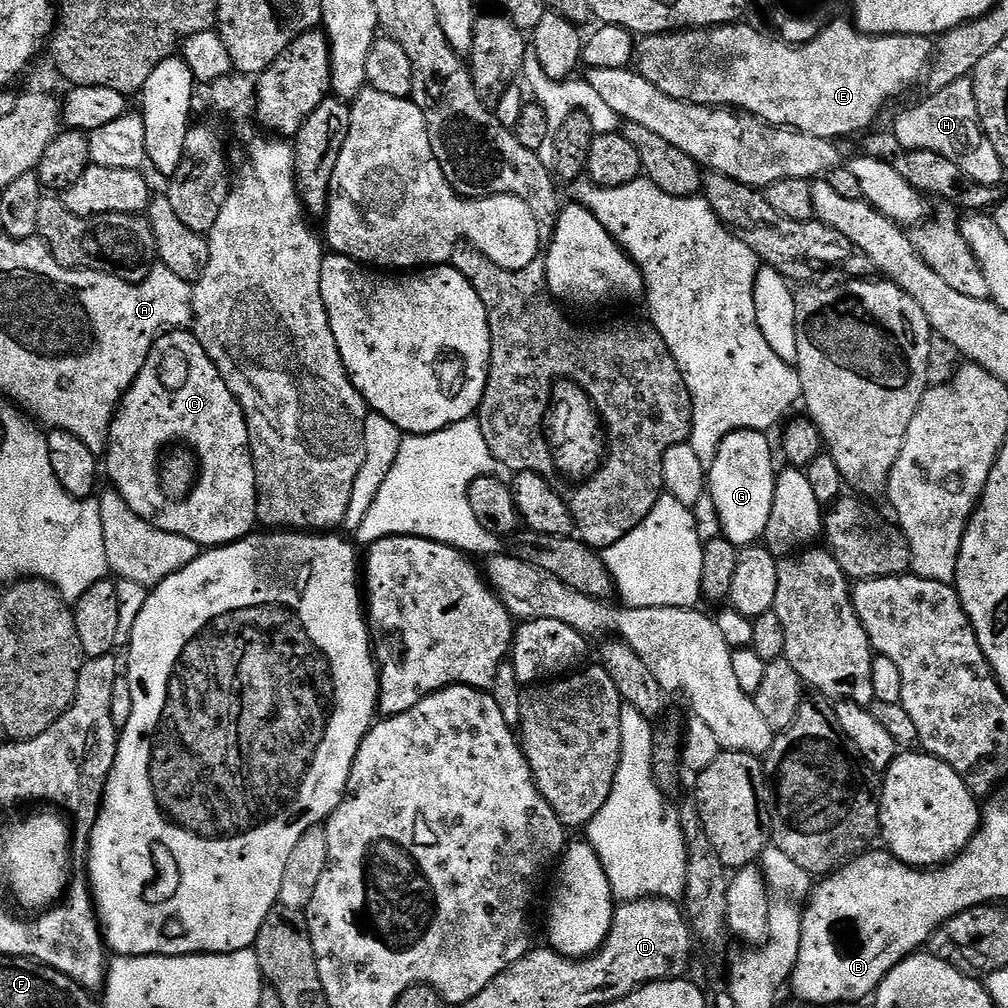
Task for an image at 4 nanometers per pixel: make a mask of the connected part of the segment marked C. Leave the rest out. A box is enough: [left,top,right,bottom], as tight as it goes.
[108,330,256,546]

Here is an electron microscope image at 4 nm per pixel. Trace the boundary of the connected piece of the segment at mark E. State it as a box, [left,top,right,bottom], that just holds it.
[638,22,934,141]

